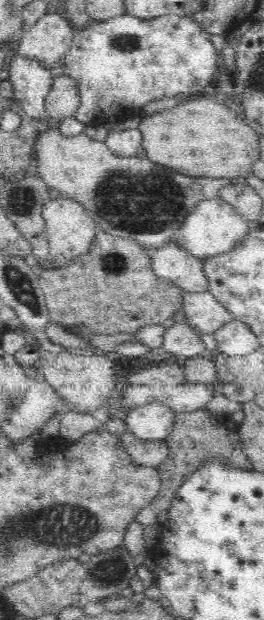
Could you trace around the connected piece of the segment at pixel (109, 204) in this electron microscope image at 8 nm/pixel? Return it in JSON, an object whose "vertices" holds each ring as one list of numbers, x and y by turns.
{"vertices":[[46,127,36,135,32,169,40,175,49,188,58,190,62,198,77,201,84,207,90,207,89,215,100,227,99,232,134,240,148,249,151,247,158,249,171,241,186,214,199,201,218,198,220,191,232,184,232,178,186,177,172,169,164,171,164,167,152,169,150,159,138,159,138,157,142,157,142,154,134,157,122,157,112,153,105,141,91,139,85,132,66,137,58,129,58,127]]}

